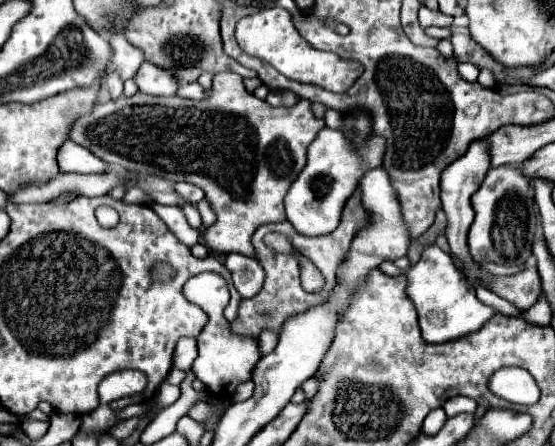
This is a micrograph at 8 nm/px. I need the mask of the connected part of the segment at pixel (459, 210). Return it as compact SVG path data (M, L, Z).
M474 141L468 151L458 157L454 163L450 163L444 171L442 171L442 179L440 179L440 197L442 197L442 209L448 217L448 227L446 227L446 239L450 243L450 249L454 255L460 257L460 261L464 263L464 275L468 277L468 281L476 287L480 285L478 277L480 277L480 267L472 261L470 253L468 253L468 247L466 247L466 235L468 235L468 229L474 221L474 211L470 207L470 197L478 191L478 187L482 185L486 173L490 169L490 155L488 155L488 149L482 141Z

